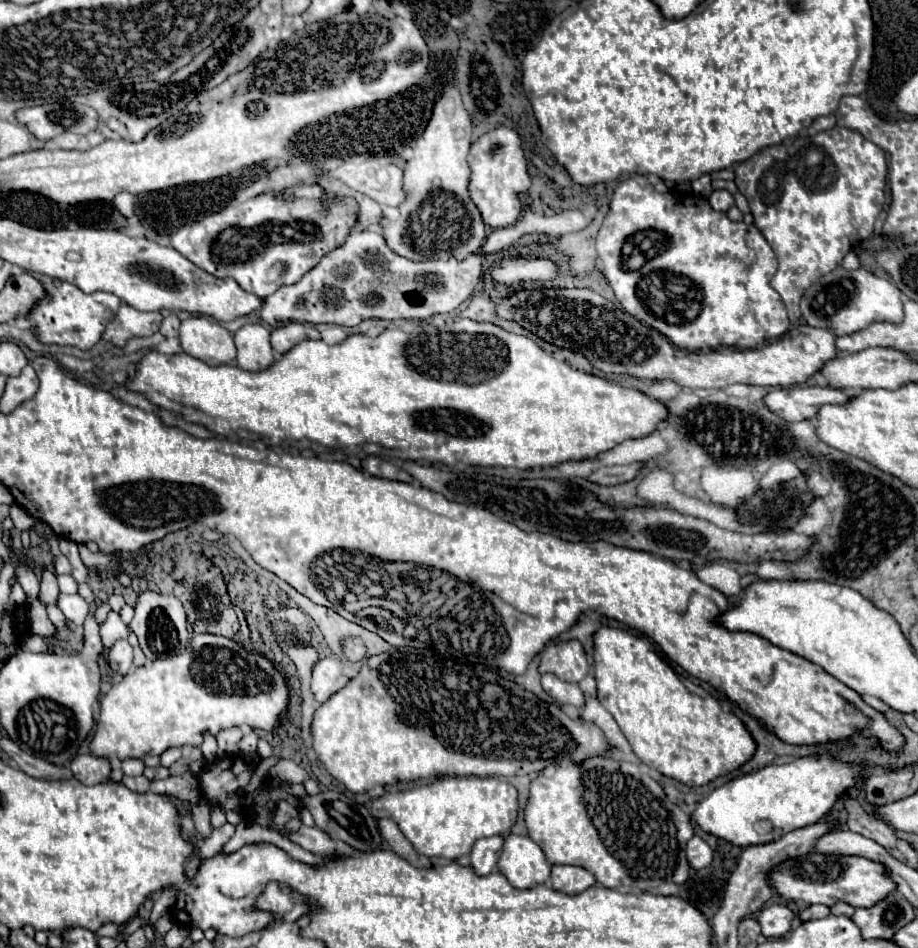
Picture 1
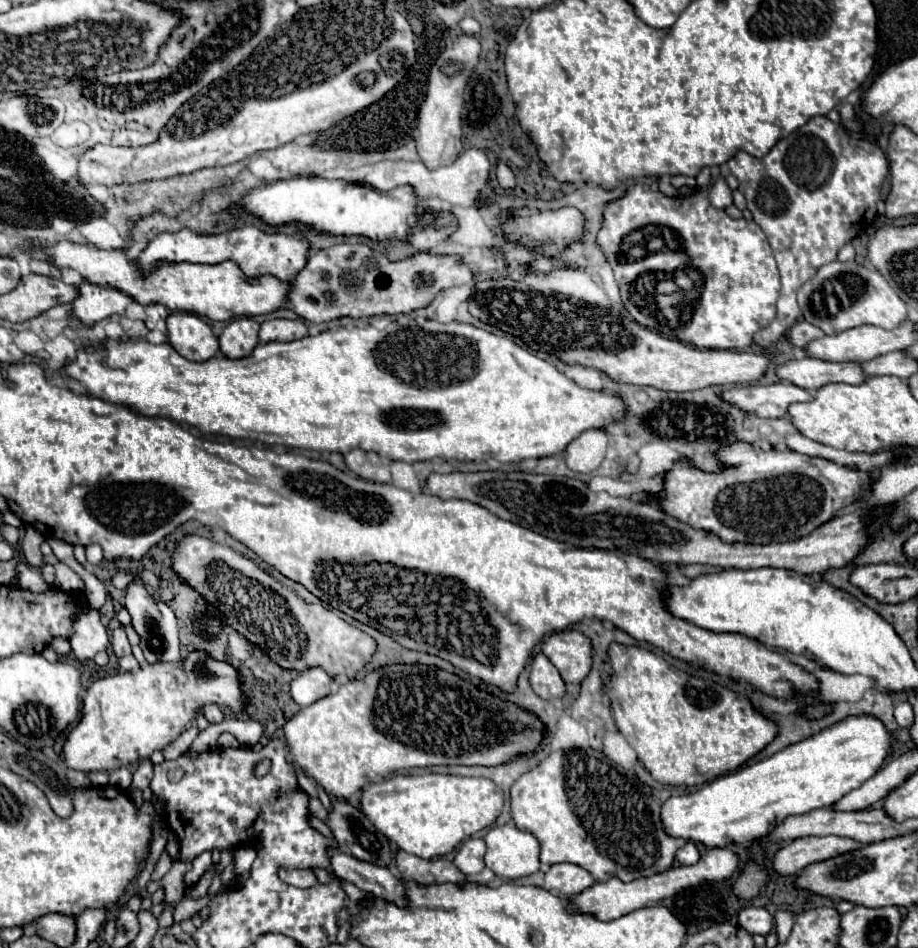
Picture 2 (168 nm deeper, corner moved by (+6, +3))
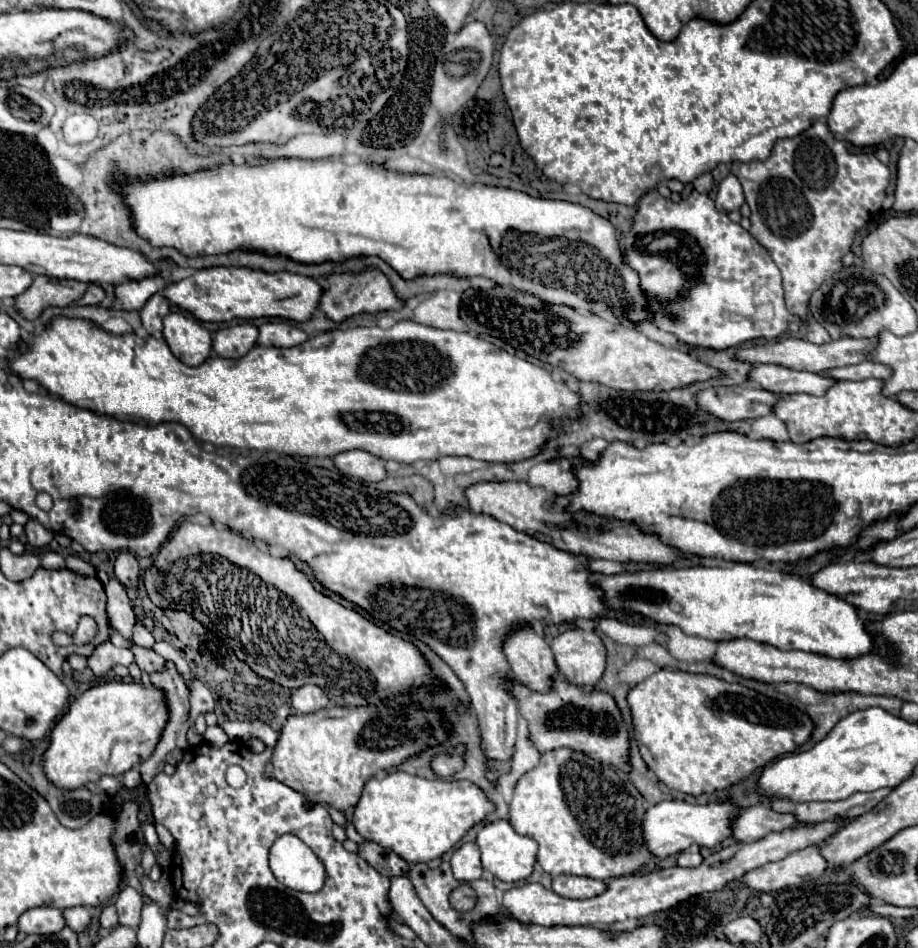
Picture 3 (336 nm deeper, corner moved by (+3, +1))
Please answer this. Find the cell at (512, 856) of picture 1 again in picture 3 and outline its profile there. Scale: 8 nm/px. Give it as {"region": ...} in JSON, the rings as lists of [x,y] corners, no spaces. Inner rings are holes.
{"region":[[[494,821],[482,827],[476,839],[480,851],[482,851],[482,865],[488,869],[496,879],[506,881],[506,883],[518,883],[530,877],[536,865],[536,853],[538,853],[538,843],[530,837],[518,835],[508,821]]]}

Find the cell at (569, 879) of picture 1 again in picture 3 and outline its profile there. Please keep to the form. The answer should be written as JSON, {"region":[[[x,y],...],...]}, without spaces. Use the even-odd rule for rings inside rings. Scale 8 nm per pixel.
{"region":[[[558,875],[552,879],[552,891],[560,897],[570,899],[588,899],[594,895],[600,895],[606,889],[604,881],[590,879],[590,877],[578,877],[578,875]]]}

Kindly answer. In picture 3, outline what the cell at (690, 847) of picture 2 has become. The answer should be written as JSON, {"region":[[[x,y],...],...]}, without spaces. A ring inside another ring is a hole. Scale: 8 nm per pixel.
{"region":[[[682,851],[678,857],[678,865],[680,867],[698,867],[702,863],[702,855],[700,853],[690,853],[690,851]]]}

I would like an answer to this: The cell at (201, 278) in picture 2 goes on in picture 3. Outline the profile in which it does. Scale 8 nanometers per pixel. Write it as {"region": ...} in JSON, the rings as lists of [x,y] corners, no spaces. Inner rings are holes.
{"region":[[[210,267],[208,271],[186,277],[178,283],[170,283],[164,289],[164,297],[182,311],[192,313],[200,321],[230,321],[230,319],[258,319],[258,317],[282,317],[290,321],[308,321],[318,307],[322,287],[304,275],[278,271],[264,273],[260,269],[246,267]]]}

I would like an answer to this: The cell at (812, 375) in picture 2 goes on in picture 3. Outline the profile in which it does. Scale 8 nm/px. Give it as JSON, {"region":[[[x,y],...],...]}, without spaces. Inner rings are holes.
{"region":[[[754,365],[750,371],[750,381],[774,393],[810,393],[824,395],[836,379],[812,371],[794,371],[782,365]]]}

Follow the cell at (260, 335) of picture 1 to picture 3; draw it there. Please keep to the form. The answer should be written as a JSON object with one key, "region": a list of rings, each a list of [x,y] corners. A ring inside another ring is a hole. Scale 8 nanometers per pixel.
{"region":[[[242,323],[242,325],[220,329],[214,335],[212,345],[220,357],[238,359],[238,357],[244,357],[244,353],[248,353],[248,349],[252,349],[252,345],[256,345],[256,341],[258,341],[256,325]]]}

